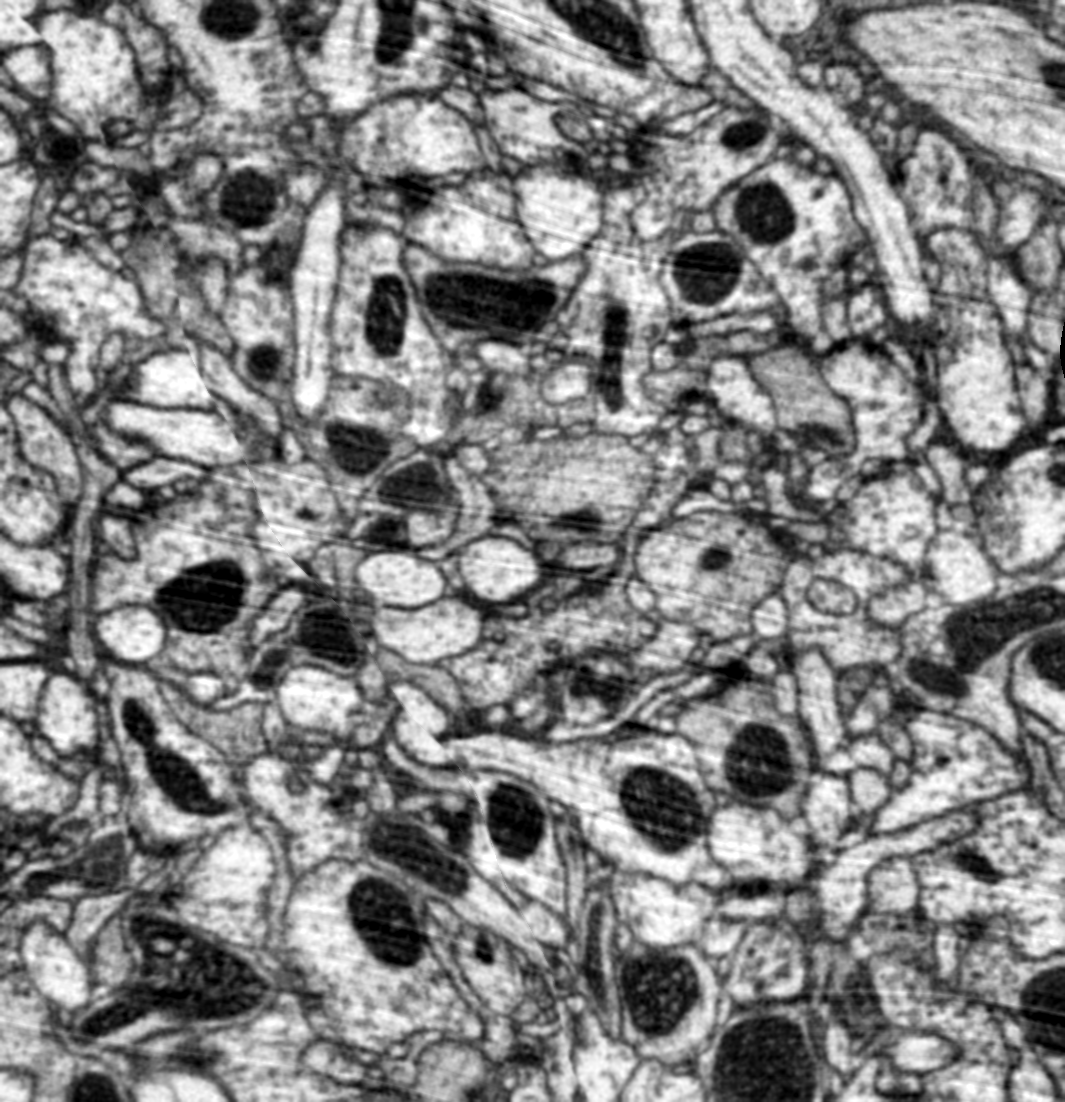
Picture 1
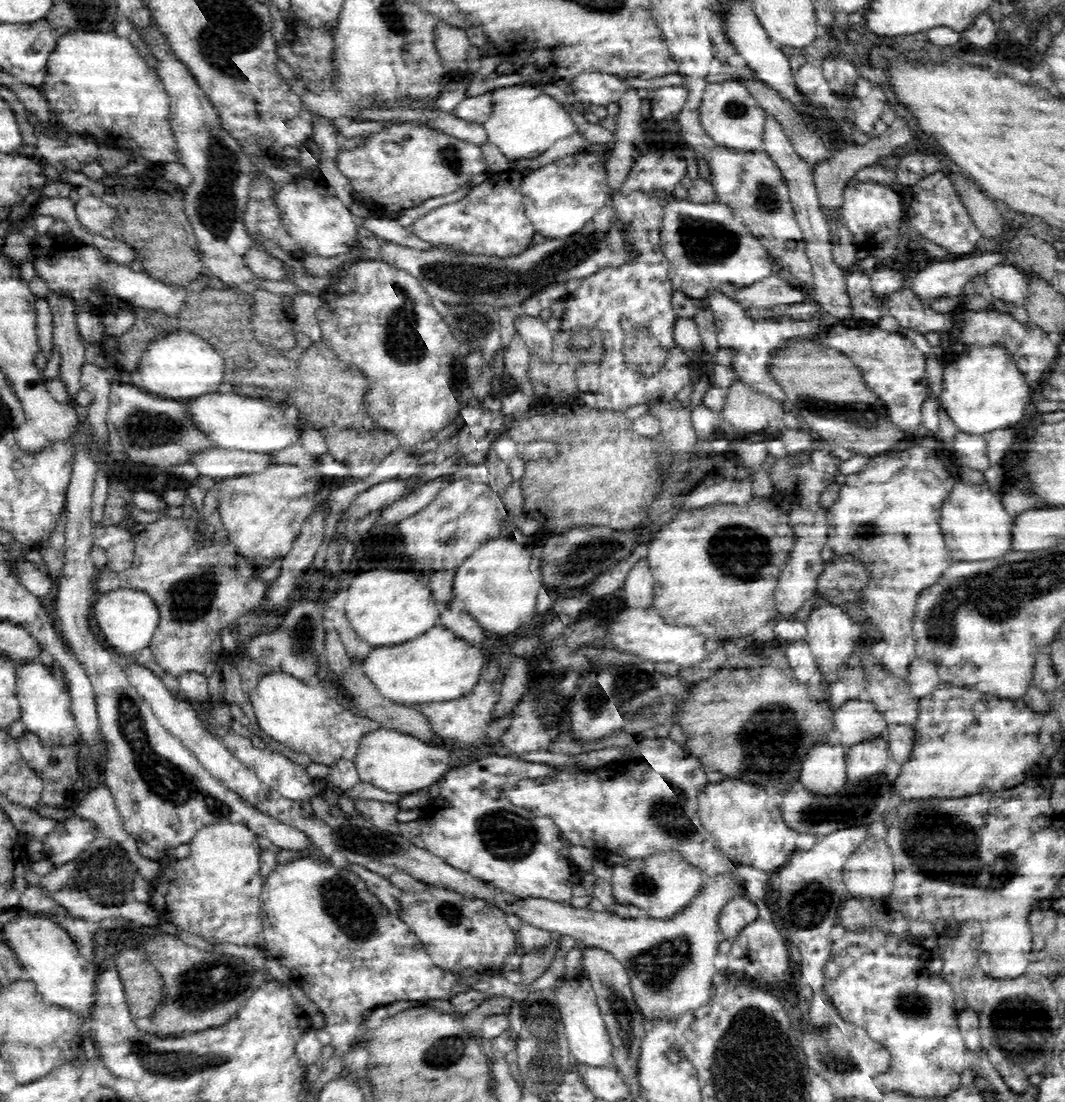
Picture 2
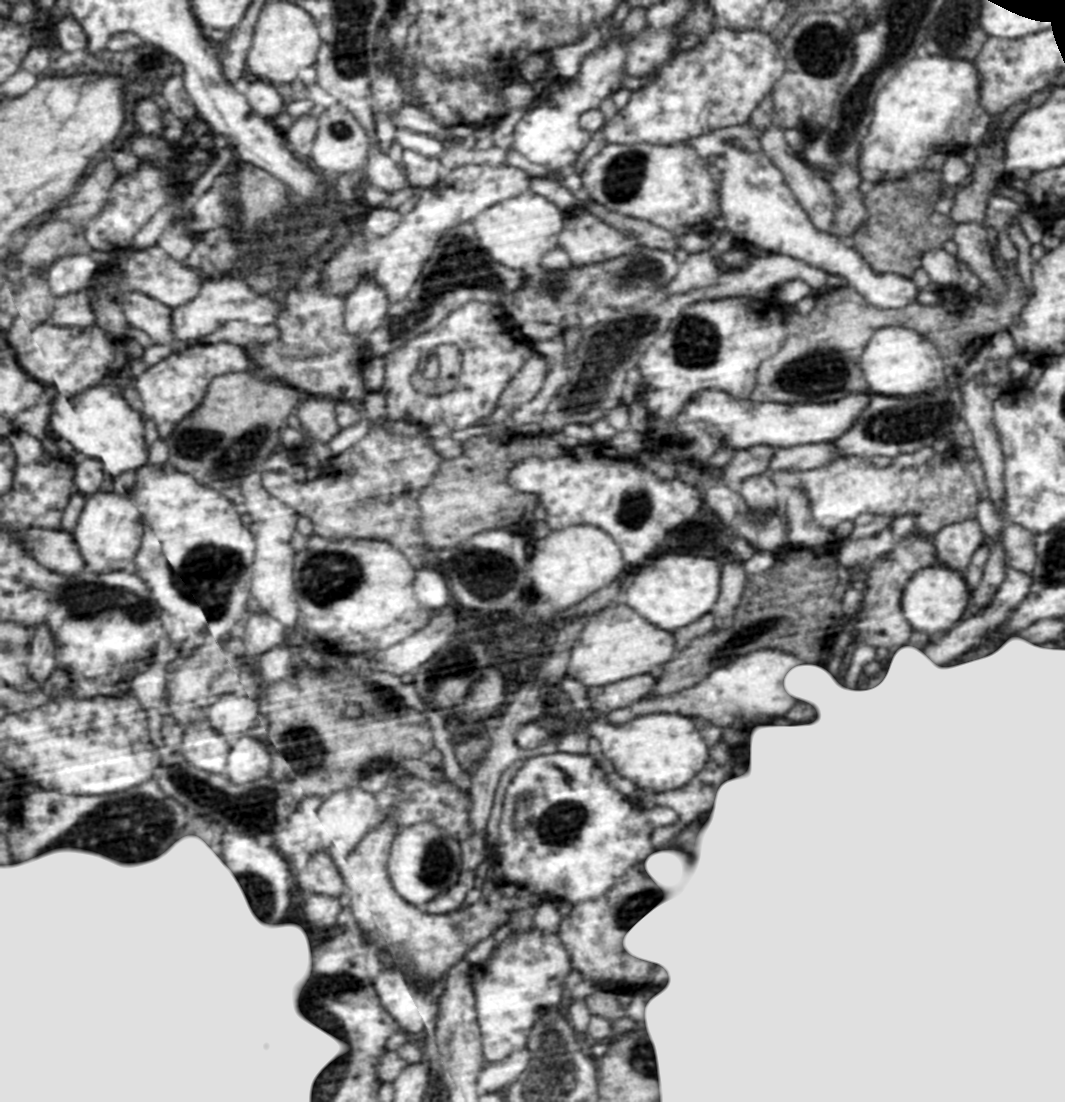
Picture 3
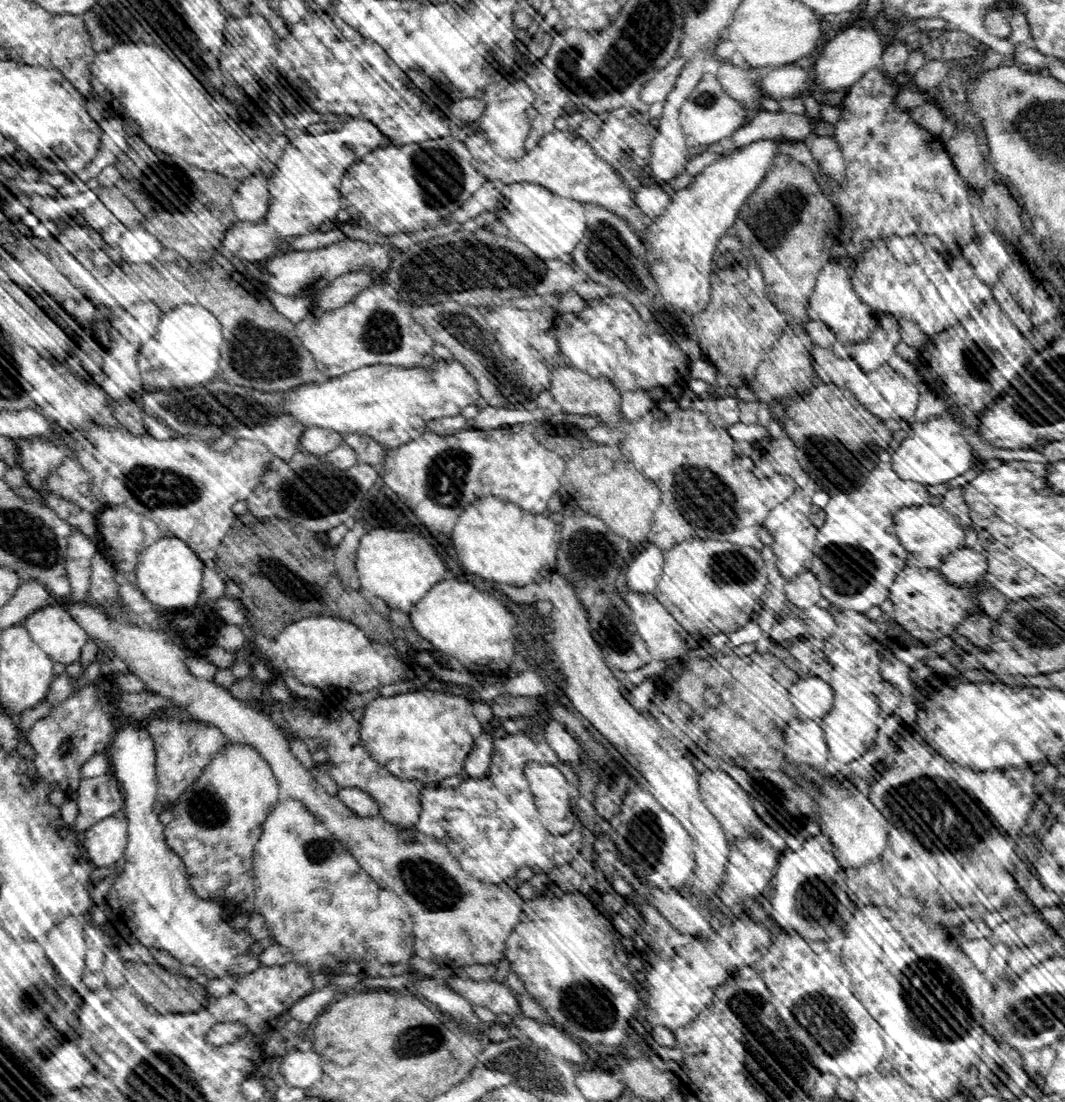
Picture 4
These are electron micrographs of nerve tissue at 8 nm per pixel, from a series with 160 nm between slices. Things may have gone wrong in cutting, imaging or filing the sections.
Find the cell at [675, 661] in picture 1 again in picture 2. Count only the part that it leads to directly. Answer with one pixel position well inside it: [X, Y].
[635, 629]

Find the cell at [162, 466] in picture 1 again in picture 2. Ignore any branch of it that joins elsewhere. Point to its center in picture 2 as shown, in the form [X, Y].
[220, 462]

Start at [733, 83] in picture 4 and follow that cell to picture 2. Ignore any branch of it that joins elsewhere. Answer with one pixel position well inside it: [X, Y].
[830, 293]

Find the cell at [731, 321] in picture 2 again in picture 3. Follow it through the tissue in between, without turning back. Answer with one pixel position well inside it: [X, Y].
[368, 303]

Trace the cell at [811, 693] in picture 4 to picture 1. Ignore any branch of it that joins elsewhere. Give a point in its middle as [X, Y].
[872, 751]

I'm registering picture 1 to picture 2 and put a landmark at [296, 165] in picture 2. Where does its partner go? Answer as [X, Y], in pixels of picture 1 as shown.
[284, 122]

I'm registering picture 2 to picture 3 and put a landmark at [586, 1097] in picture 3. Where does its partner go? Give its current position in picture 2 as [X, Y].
[506, 1085]

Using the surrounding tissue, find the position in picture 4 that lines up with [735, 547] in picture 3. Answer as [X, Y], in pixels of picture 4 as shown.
[351, 526]

